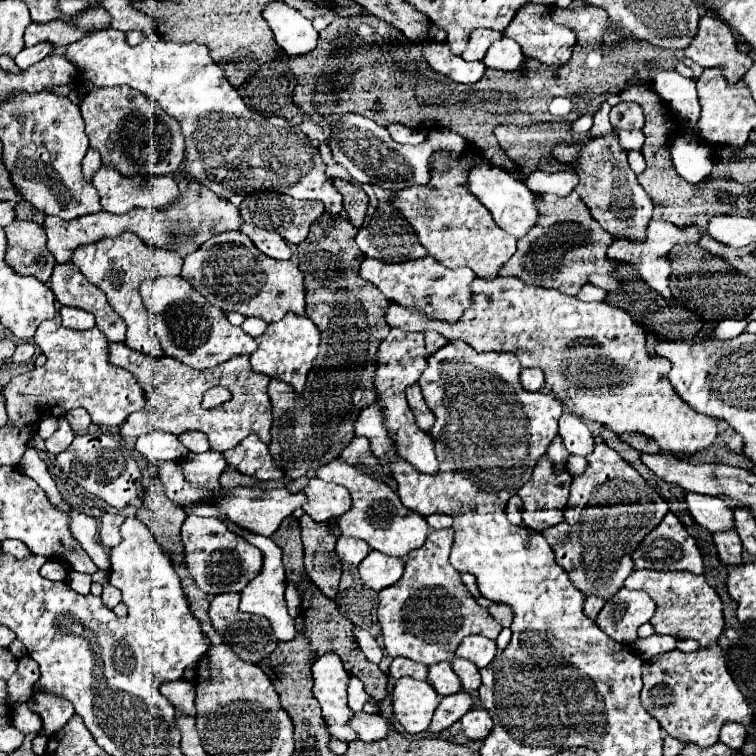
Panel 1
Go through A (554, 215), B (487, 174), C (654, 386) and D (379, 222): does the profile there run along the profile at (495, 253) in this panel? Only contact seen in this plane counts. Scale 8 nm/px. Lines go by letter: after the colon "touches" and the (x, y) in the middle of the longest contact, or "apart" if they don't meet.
A: touches (509, 257)
B: touches (484, 206)
C: touches (487, 279)
D: touches (410, 225)

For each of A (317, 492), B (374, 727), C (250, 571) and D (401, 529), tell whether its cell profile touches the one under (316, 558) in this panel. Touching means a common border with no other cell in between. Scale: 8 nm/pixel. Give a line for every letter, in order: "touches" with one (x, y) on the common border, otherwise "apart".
A: touches (316, 520)
B: apart
C: apart
D: touches (333, 531)

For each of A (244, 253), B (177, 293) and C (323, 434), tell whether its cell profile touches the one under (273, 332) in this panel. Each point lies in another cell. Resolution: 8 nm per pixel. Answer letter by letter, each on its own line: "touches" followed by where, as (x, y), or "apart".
A: touches (285, 315)
B: touches (256, 348)
C: touches (312, 364)

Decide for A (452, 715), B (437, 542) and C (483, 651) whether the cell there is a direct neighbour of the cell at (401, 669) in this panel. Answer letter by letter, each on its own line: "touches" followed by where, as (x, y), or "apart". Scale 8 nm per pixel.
A: apart
B: touches (411, 660)
C: apart

